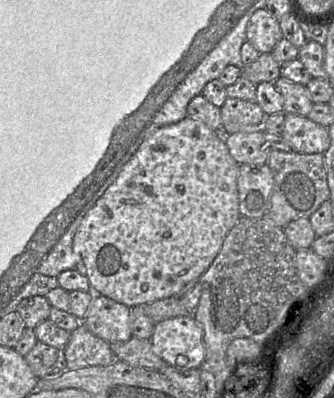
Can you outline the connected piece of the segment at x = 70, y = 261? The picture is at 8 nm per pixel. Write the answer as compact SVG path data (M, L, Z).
M86 206L83 208L83 210L80 212L76 220L73 222L73 224L69 227L69 229L66 231L66 233L60 238L60 240L57 242L55 247L52 249L52 251L48 254L46 259L43 261L42 265L39 268L39 272L41 274L57 277L61 272L69 269L75 269L76 268L76 256L73 252L73 238L76 233L77 228L79 227L81 221L85 217L88 211L84 211Z

